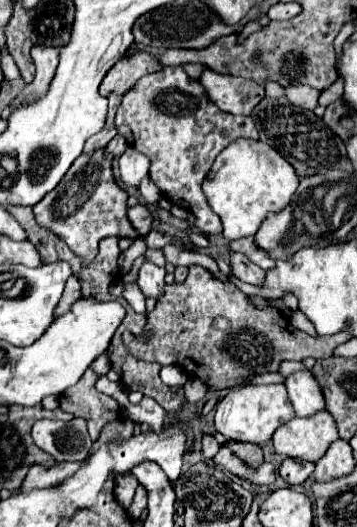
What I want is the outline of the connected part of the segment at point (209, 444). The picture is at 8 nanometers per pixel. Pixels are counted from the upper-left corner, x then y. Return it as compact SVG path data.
M204 435L204 437L202 437L202 447L204 447L204 457L206 457L206 459L212 459L212 457L220 451L218 441L216 441L212 435Z

